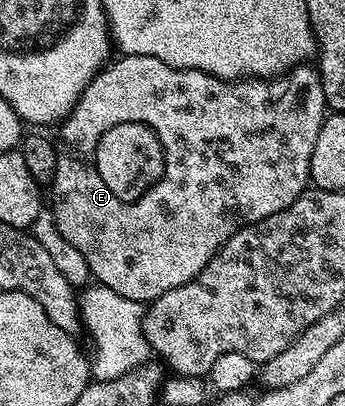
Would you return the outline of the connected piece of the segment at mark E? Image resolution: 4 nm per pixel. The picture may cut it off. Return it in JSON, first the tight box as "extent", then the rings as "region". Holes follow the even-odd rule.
{"extent":[50,54,326,304],"region":[[[126,54],[117,59],[117,62],[109,61],[92,79],[76,101],[75,108],[59,127],[56,151],[58,172],[50,187],[50,209],[58,224],[58,232],[62,232],[62,236],[66,236],[66,240],[70,240],[70,244],[82,252],[92,278],[99,285],[118,292],[118,296],[126,296],[126,300],[150,304],[158,296],[194,280],[198,272],[206,268],[212,259],[208,255],[208,220],[216,220],[220,216],[220,222],[224,220],[224,224],[228,220],[234,224],[234,218],[253,218],[257,222],[266,216],[274,216],[274,212],[282,212],[282,208],[290,208],[290,204],[294,204],[294,200],[298,200],[298,196],[309,189],[310,156],[314,156],[314,143],[318,141],[318,132],[326,117],[324,86],[320,83],[319,69],[312,64],[296,66],[286,76],[229,80],[197,70],[180,70],[154,56]],[[222,136],[228,136],[228,154],[218,152],[216,148],[218,142],[222,142]]]}

